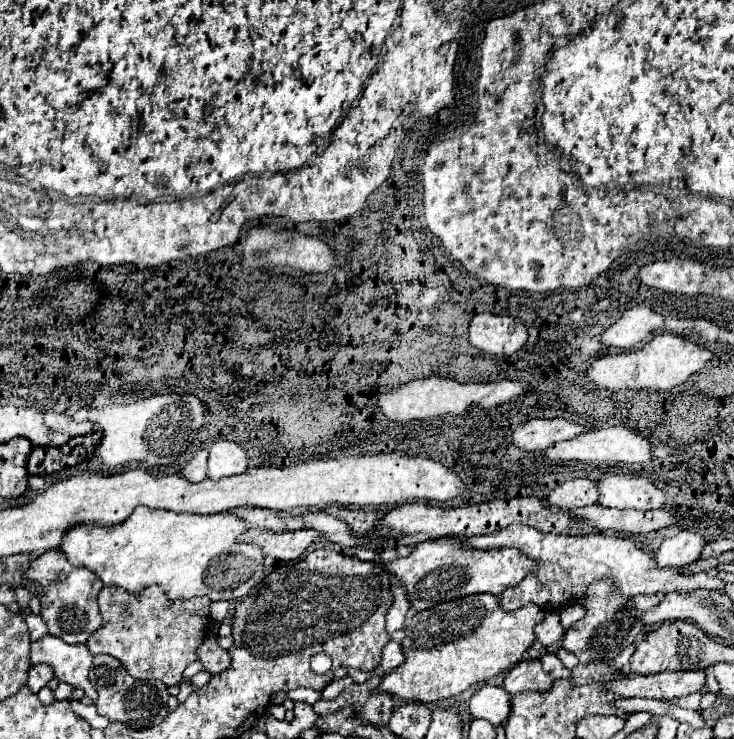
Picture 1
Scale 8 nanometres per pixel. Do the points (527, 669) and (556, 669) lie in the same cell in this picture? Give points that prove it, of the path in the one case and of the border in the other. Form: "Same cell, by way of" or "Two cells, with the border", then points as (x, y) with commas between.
Two cells, with the border (539, 659), (541, 665), (543, 666), (543, 669), (545, 670), (545, 673), (548, 673), (555, 681)

